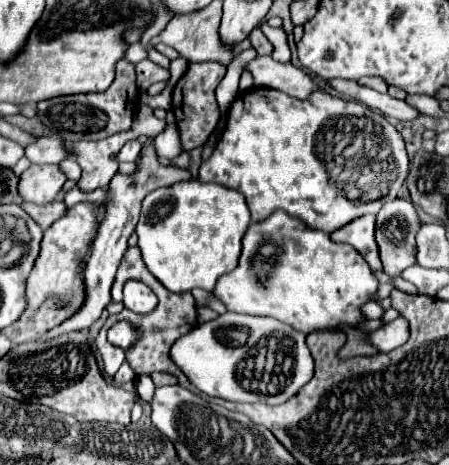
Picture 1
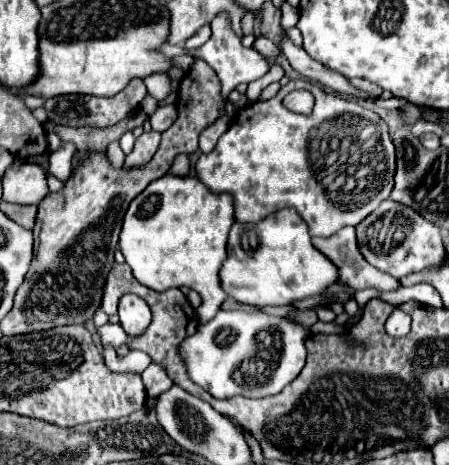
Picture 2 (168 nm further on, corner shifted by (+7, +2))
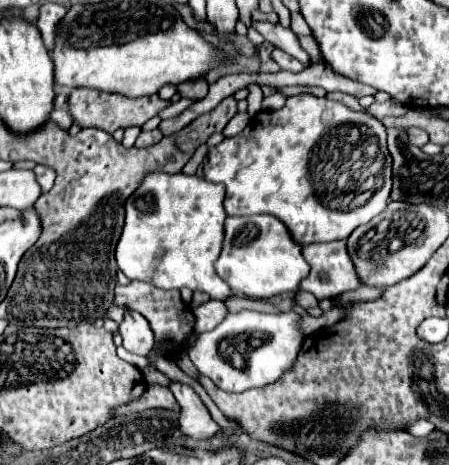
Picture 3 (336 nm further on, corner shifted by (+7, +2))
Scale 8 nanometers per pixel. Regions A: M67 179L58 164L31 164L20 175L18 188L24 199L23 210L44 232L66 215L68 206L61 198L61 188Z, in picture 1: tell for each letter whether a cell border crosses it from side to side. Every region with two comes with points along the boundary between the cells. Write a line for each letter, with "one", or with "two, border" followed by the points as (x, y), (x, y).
A: two, border (60, 197), (58, 196), (44, 204), (30, 201), (24, 202)

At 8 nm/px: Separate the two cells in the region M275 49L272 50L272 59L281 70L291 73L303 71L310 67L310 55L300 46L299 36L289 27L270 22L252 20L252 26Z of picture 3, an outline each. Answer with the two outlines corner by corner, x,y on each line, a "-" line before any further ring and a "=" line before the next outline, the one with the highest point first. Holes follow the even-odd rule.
252,20
252,26
258,33
264,37
273,47
281,49
284,53
297,59
302,63
303,67
310,67
310,55
300,46
299,36
289,27
283,27
280,24
270,22
259,22
=
273,49
271,58
274,59
281,70
286,72
298,73
305,68
300,61
297,61
294,57
288,55
288,53
284,53
281,49

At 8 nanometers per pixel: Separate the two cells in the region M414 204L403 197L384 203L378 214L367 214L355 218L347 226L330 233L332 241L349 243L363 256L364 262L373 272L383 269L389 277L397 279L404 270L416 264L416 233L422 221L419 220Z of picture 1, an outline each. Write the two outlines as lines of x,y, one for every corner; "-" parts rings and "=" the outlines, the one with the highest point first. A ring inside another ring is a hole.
403,197
384,203
376,214
374,237
377,242
382,269
389,277
397,279
404,270
416,264
416,233
422,221
419,220
414,204
=
376,214
362,215
355,218
347,226
330,233
332,241
349,243
363,256
364,262
372,267
373,272
382,269
377,242
374,237

